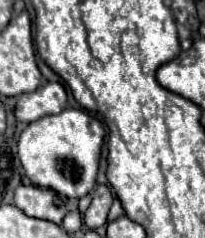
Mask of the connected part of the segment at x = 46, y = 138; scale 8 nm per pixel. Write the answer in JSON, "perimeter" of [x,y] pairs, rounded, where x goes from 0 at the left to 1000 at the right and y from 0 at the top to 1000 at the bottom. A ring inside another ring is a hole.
{"perimeter":[[[312,458],[273,483],[215,483],[127,525],[88,584],[88,660],[137,752],[312,828],[410,828],[468,777],[488,618],[507,592],[498,517],[420,458]]]}

